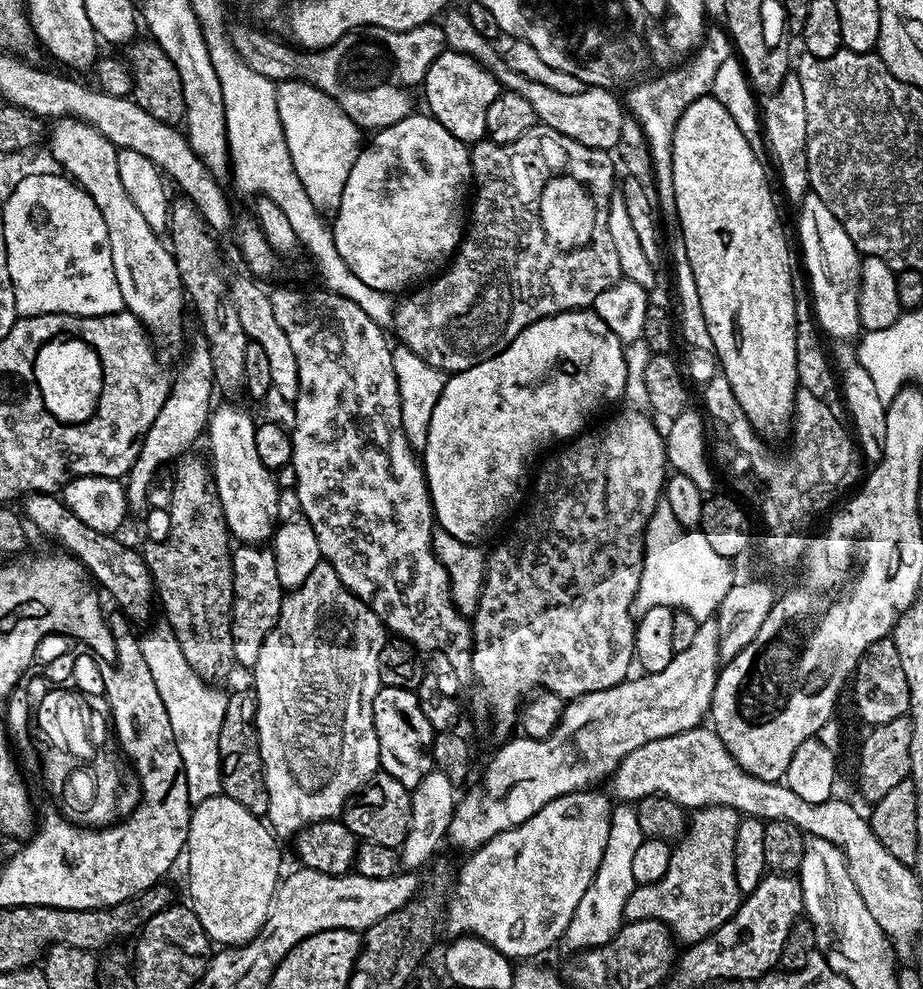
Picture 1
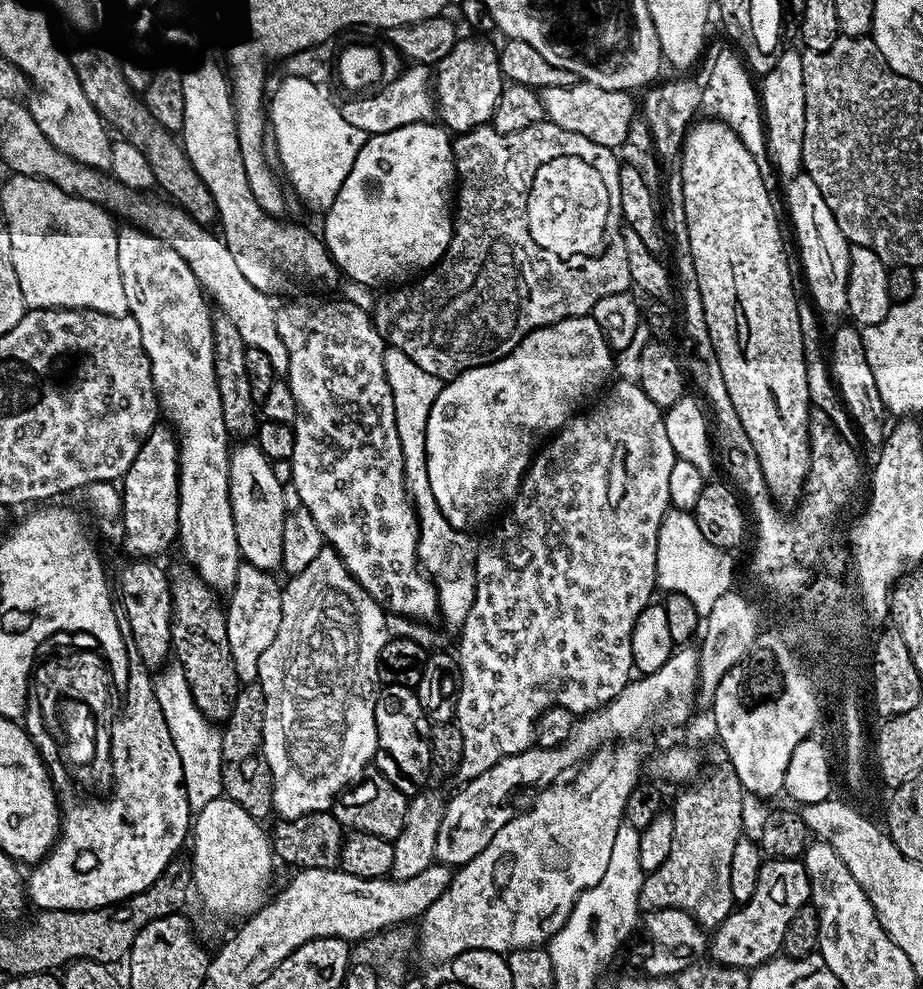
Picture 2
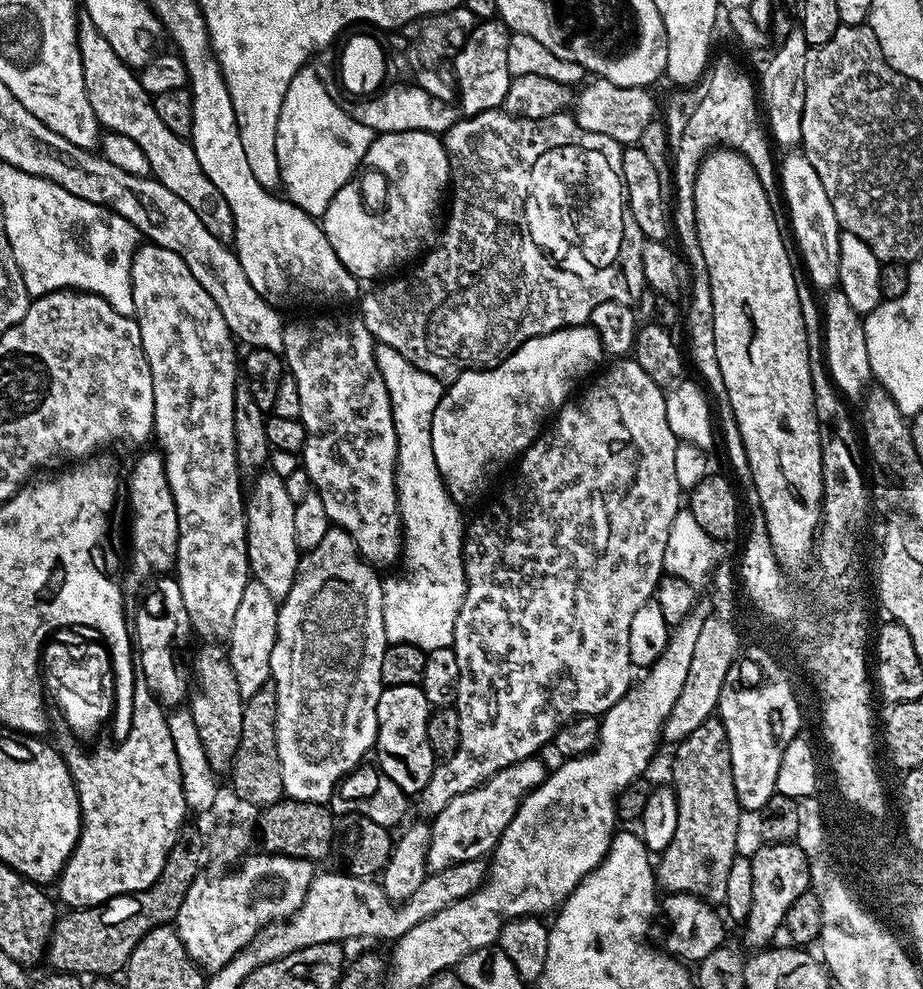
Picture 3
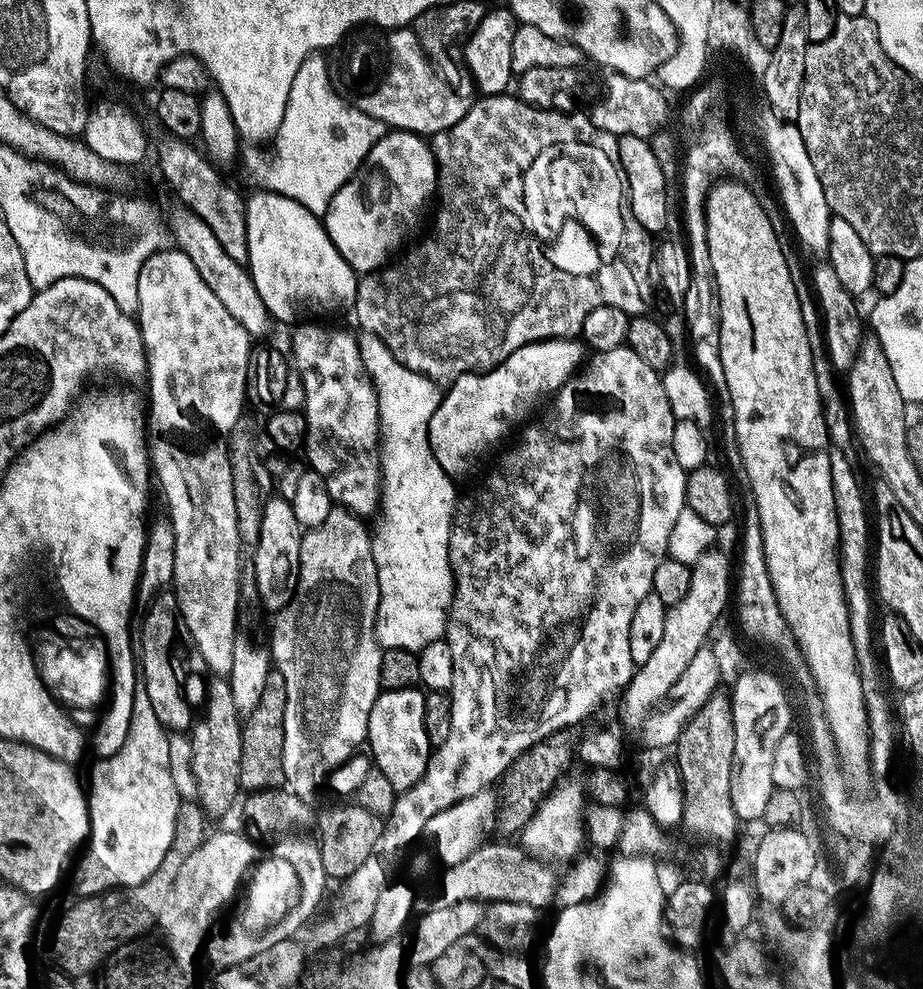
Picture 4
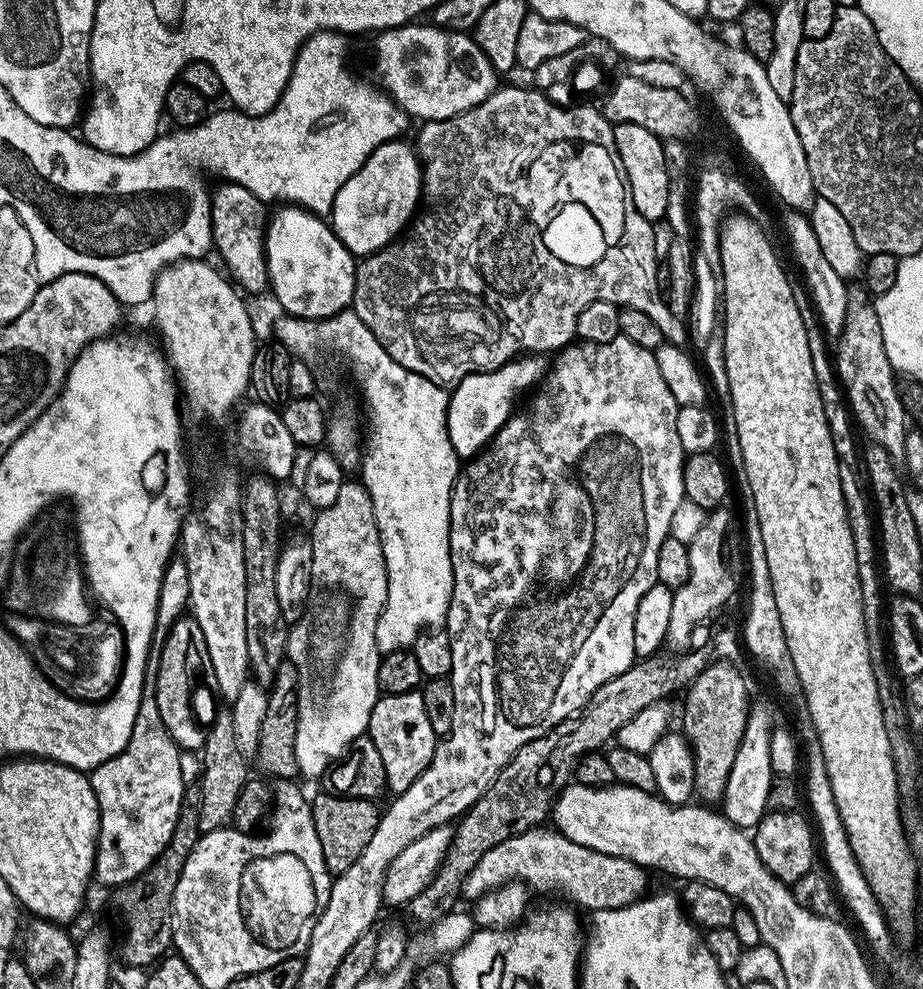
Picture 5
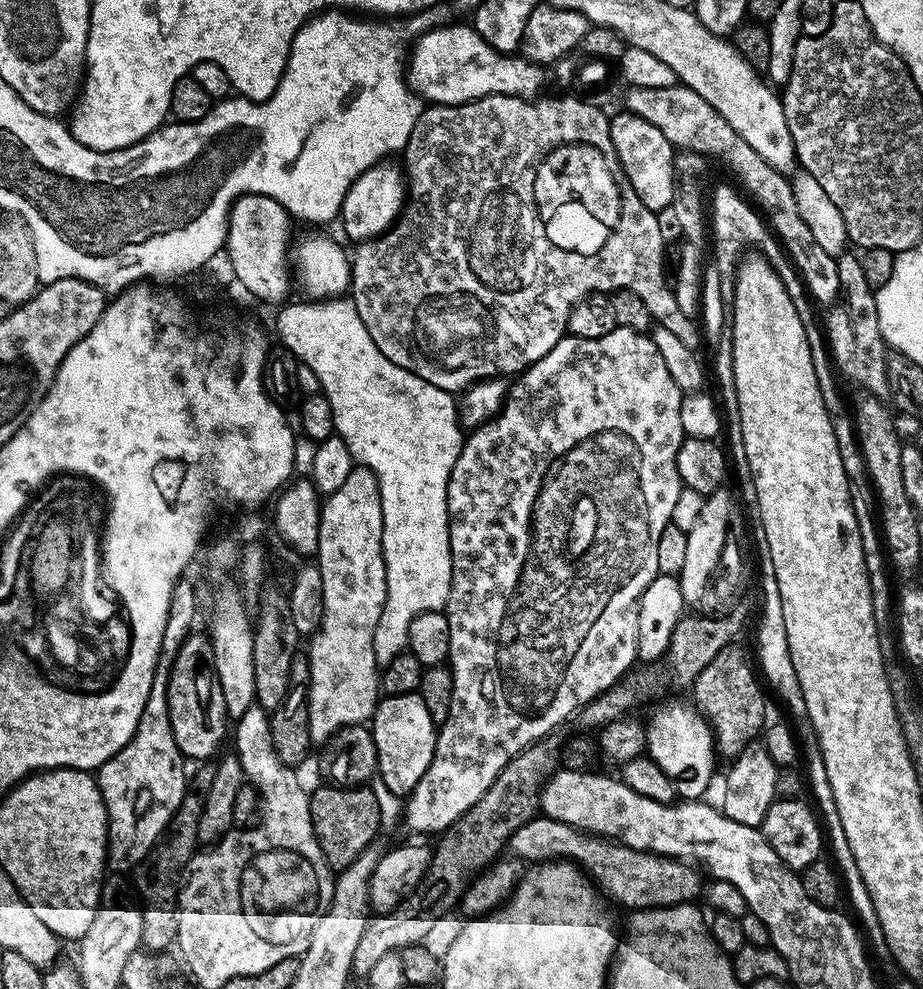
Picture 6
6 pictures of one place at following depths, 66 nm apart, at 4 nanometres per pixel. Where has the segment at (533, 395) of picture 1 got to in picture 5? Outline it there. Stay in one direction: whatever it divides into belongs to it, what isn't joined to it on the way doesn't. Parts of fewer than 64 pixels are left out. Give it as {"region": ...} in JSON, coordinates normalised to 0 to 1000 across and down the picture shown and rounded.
{"region":[[[569,358],[546,368],[540,374],[516,376],[498,384],[486,399],[484,413],[484,439],[495,462],[515,462],[558,416],[559,402],[566,396],[570,395],[569,397],[571,397],[574,393],[577,393],[589,382],[593,373],[594,366],[590,361],[581,358]]]}

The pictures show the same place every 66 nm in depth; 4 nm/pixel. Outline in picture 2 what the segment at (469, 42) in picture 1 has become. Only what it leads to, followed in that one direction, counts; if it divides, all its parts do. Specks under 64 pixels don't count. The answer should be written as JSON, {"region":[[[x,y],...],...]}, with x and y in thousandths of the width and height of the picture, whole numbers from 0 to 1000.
{"region":[[[625,83],[612,89],[588,90],[589,116],[598,124],[609,127],[609,131],[622,131],[622,135],[632,135],[639,144],[648,144],[664,152],[678,144],[678,135],[685,122],[690,120],[691,105],[685,102],[686,94],[677,91],[657,91],[647,85]]]}

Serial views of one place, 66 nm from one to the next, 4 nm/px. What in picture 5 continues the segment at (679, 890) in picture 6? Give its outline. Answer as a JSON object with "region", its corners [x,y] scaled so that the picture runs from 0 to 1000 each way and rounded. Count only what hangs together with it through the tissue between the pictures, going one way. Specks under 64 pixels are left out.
{"region":[[[582,835],[566,843],[557,843],[557,847],[548,847],[548,851],[540,851],[535,859],[527,859],[527,863],[518,868],[518,876],[509,880],[501,906],[504,911],[515,912],[545,894],[567,892],[577,903],[607,901],[616,910],[612,910],[616,915],[625,919],[637,918],[638,923],[644,923],[673,918],[694,909],[703,901],[702,886],[692,874],[678,868],[648,863],[648,859],[618,851],[618,847],[602,840],[601,836]]]}

